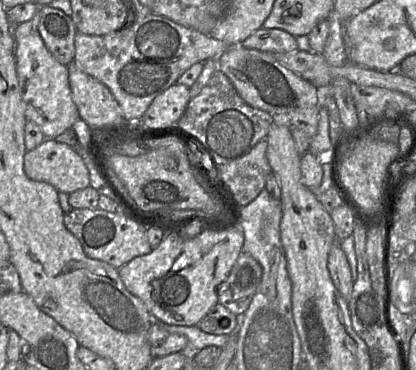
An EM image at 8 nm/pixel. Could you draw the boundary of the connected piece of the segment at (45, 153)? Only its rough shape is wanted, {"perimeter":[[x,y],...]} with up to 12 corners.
{"perimeter":[[46,138],[26,152],[30,179],[67,194],[90,186],[73,147]]}

